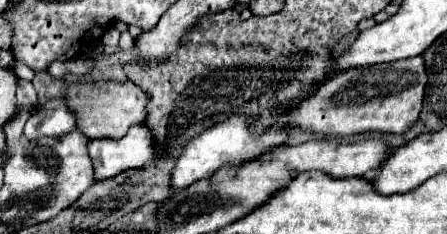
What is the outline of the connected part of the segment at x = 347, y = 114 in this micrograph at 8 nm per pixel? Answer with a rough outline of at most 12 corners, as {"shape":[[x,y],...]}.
{"shape":[[420,55],[342,71],[290,113],[332,137],[418,121]]}

